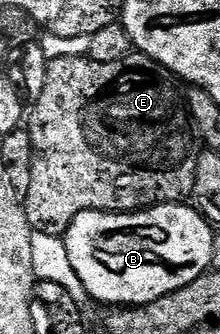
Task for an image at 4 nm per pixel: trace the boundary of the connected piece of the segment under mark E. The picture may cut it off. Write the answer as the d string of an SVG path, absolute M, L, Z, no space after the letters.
M134 51L126 59L122 59L118 63L98 63L92 60L89 56L78 57L60 57L49 60L48 70L46 71L45 87L42 89L41 97L34 101L34 104L30 109L30 132L32 135L32 170L30 171L30 191L23 194L22 204L24 207L24 213L28 217L28 224L32 226L33 230L38 232L44 232L46 235L56 236L63 238L67 233L68 228L74 223L74 219L78 215L82 215L86 211L98 211L99 213L138 213L146 209L152 209L155 205L178 205L187 202L192 196L194 191L194 175L198 171L198 159L200 158L201 150L196 149L198 146L198 137L194 132L194 126L192 124L191 116L188 112L188 106L182 93L176 90L178 86L177 78L166 67L159 65L154 59L150 59L145 53Z

